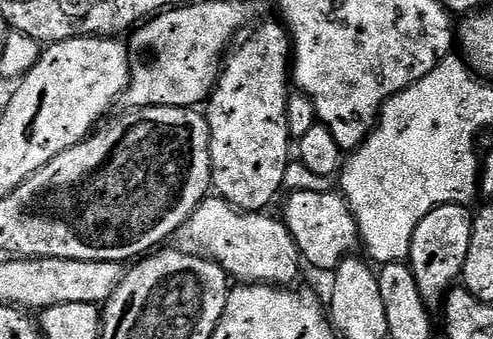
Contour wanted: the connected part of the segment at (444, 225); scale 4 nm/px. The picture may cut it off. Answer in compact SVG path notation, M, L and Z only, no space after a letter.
M464 204L441 205L431 210L415 231L413 242L409 245L411 268L425 299L431 299L436 293L444 294L456 282L453 280L462 276L474 218L474 214L465 209L468 208Z

